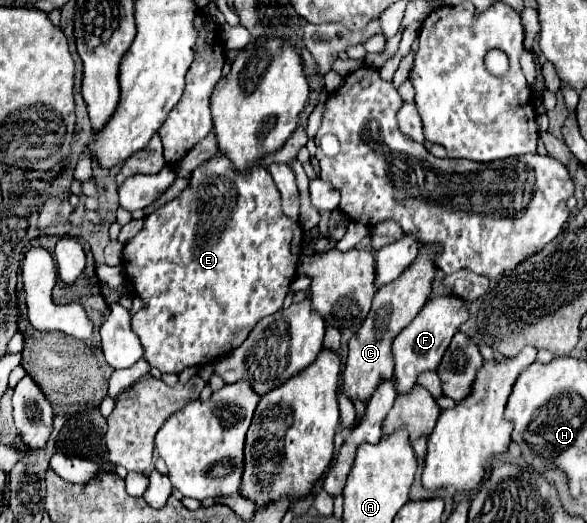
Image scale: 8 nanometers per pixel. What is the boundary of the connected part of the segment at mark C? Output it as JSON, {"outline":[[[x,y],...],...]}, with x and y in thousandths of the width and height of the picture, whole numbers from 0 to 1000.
{"outline":[[[717,476],[700,511],[676,530],[670,541],[646,549],[632,583],[629,602],[622,606],[612,633],[595,652],[595,679],[581,713],[581,751],[595,759],[598,771],[618,767],[625,771],[635,748],[656,728],[670,721],[670,690],[666,690],[666,656],[680,641],[680,633],[707,610],[707,602],[721,591],[724,576],[734,560],[734,537],[741,526],[741,503],[731,476]]]}

